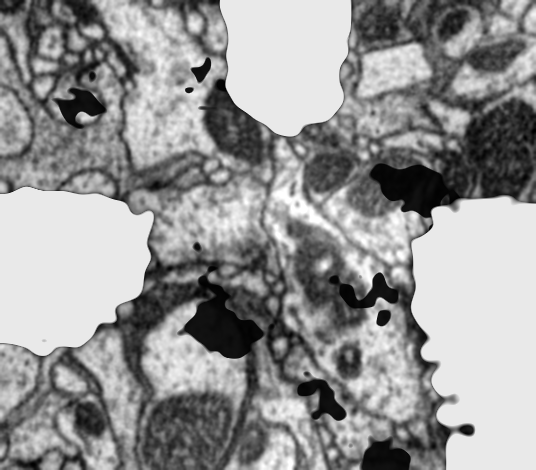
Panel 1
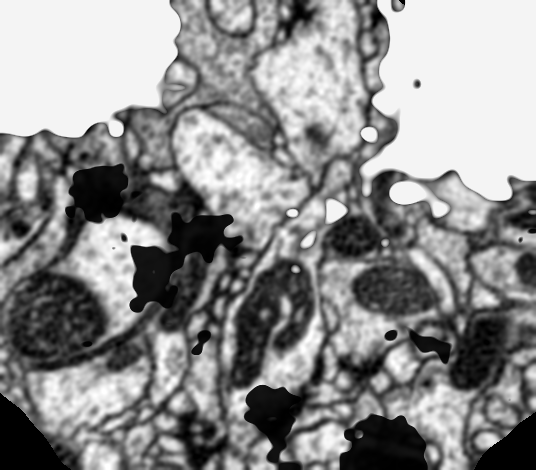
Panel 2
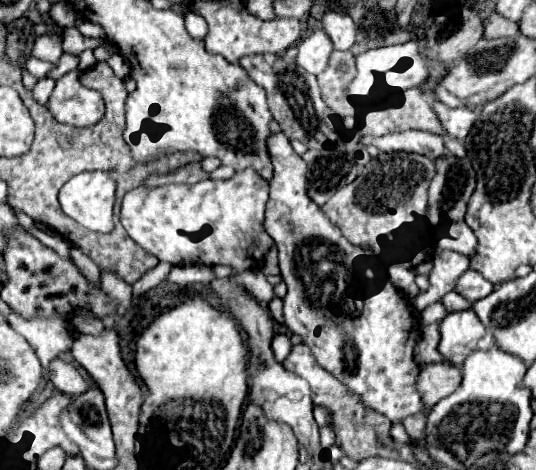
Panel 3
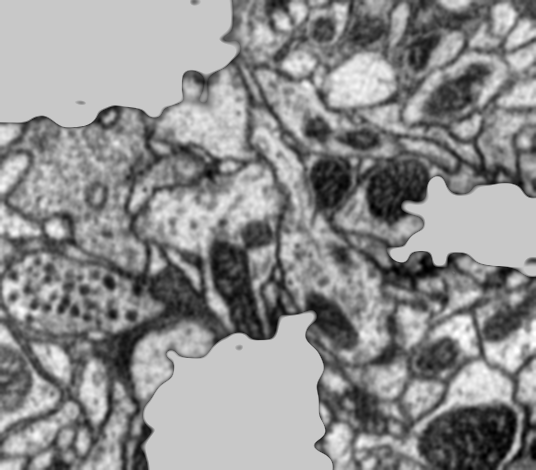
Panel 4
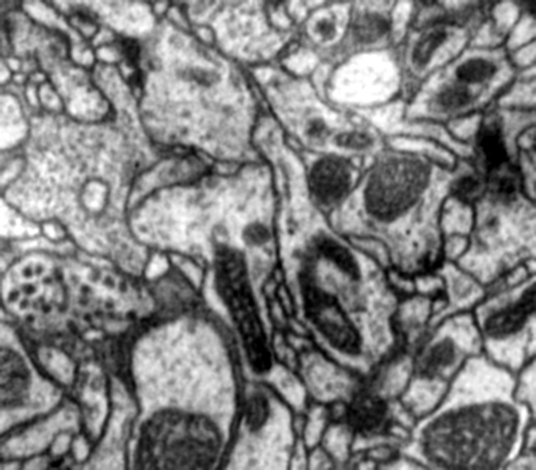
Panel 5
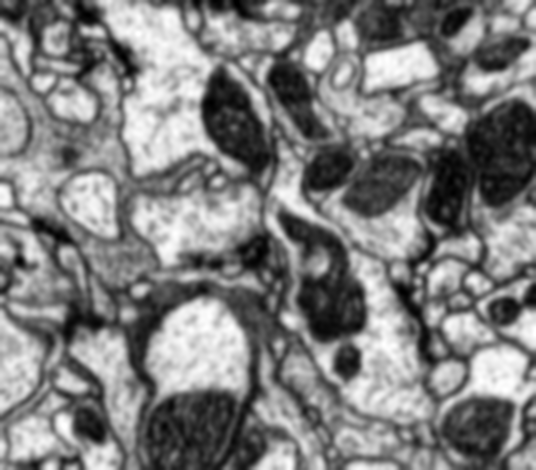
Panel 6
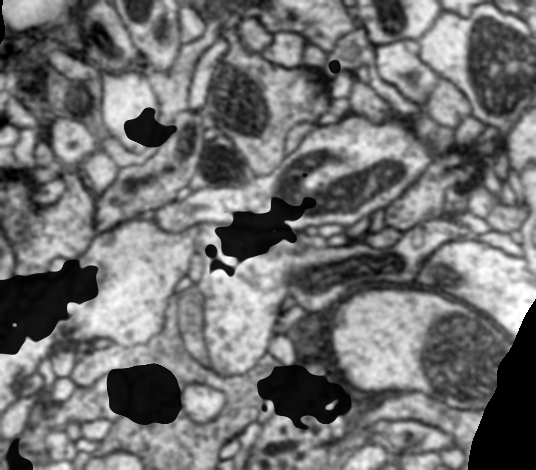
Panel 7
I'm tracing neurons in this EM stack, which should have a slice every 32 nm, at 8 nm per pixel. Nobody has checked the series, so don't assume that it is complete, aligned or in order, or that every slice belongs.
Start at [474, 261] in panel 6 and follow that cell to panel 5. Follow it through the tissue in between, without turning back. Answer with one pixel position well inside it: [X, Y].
[457, 220]

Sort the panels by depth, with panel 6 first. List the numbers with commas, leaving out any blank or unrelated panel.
6, 1, 3, 2, 7, 5, 4

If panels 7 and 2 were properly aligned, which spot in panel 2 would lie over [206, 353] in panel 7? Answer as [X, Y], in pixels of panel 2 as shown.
[211, 115]

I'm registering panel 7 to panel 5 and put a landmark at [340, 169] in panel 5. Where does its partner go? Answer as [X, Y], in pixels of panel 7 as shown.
[214, 153]

